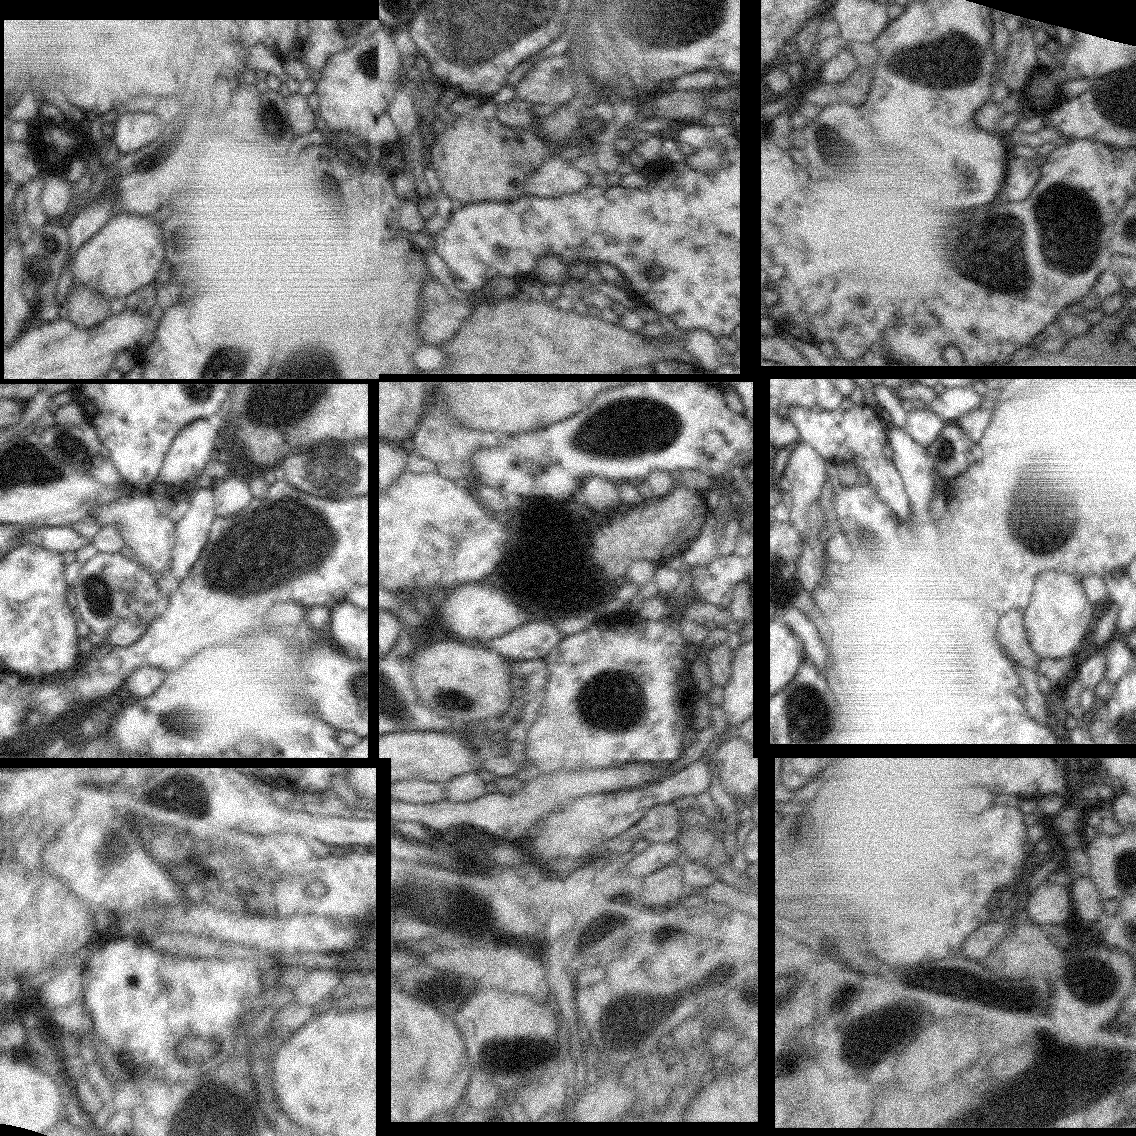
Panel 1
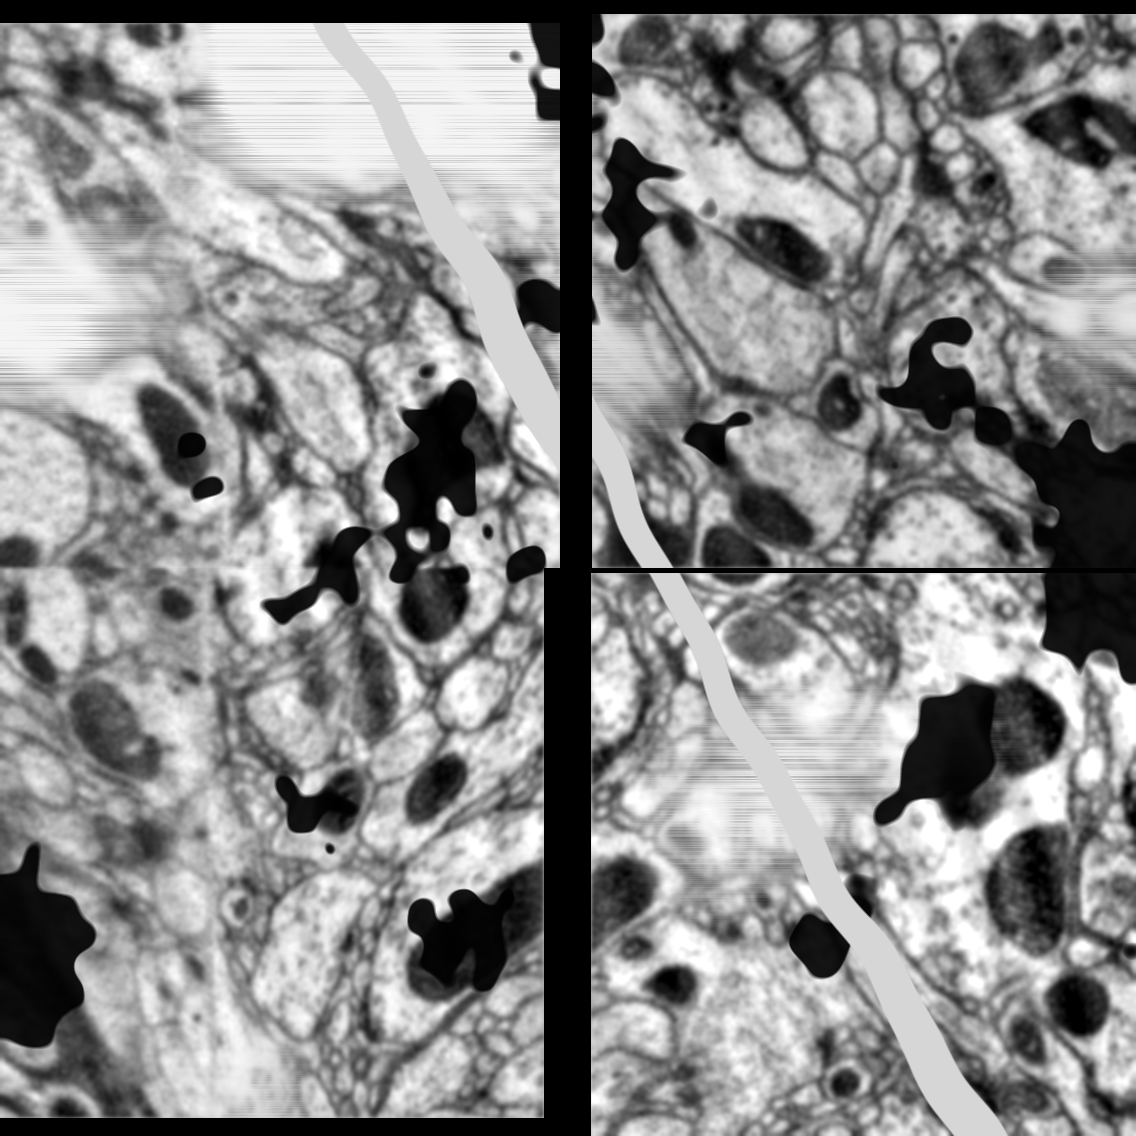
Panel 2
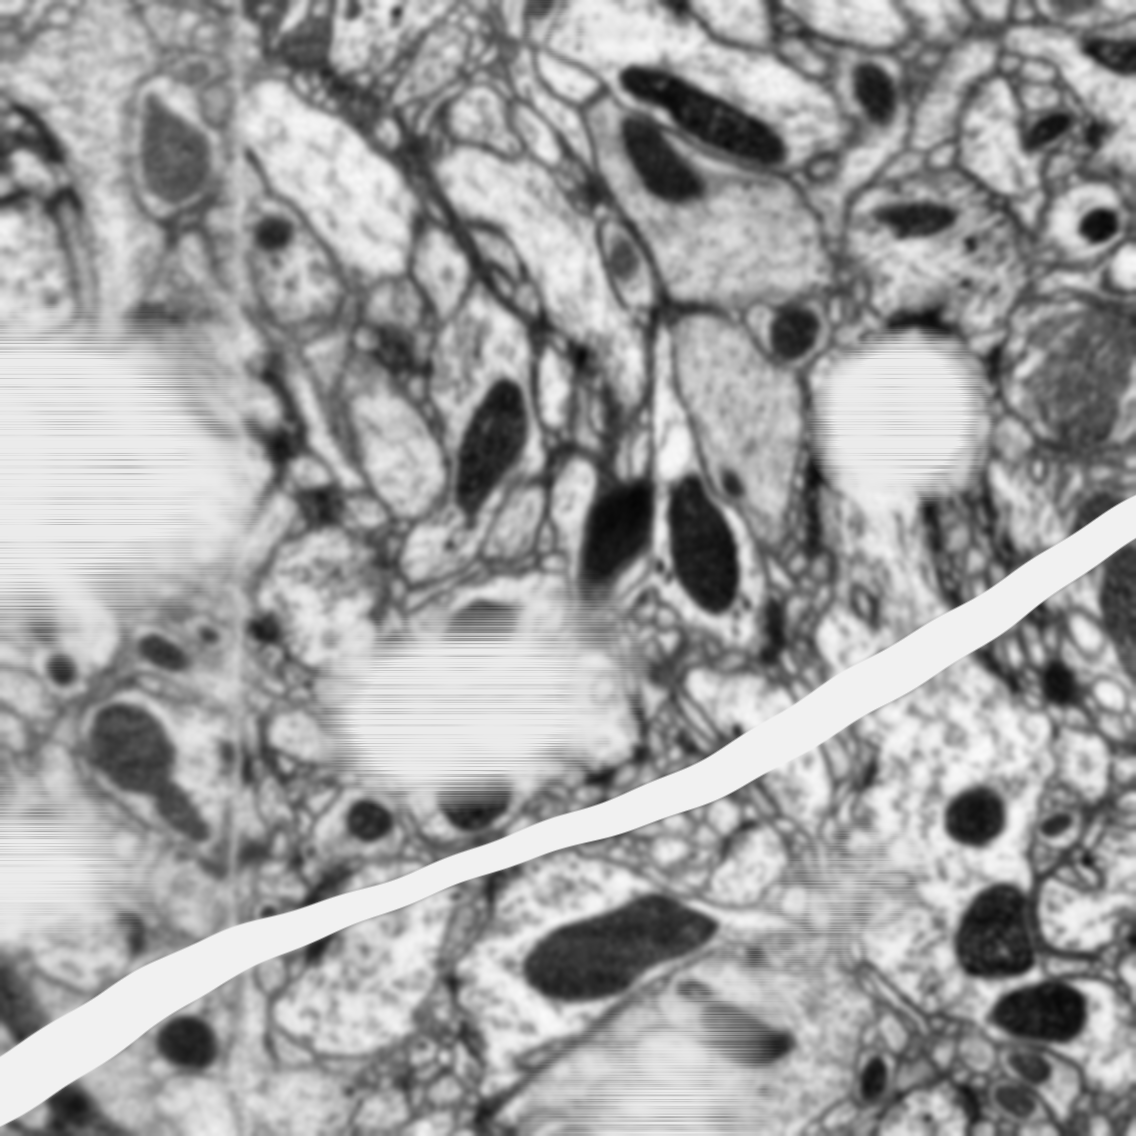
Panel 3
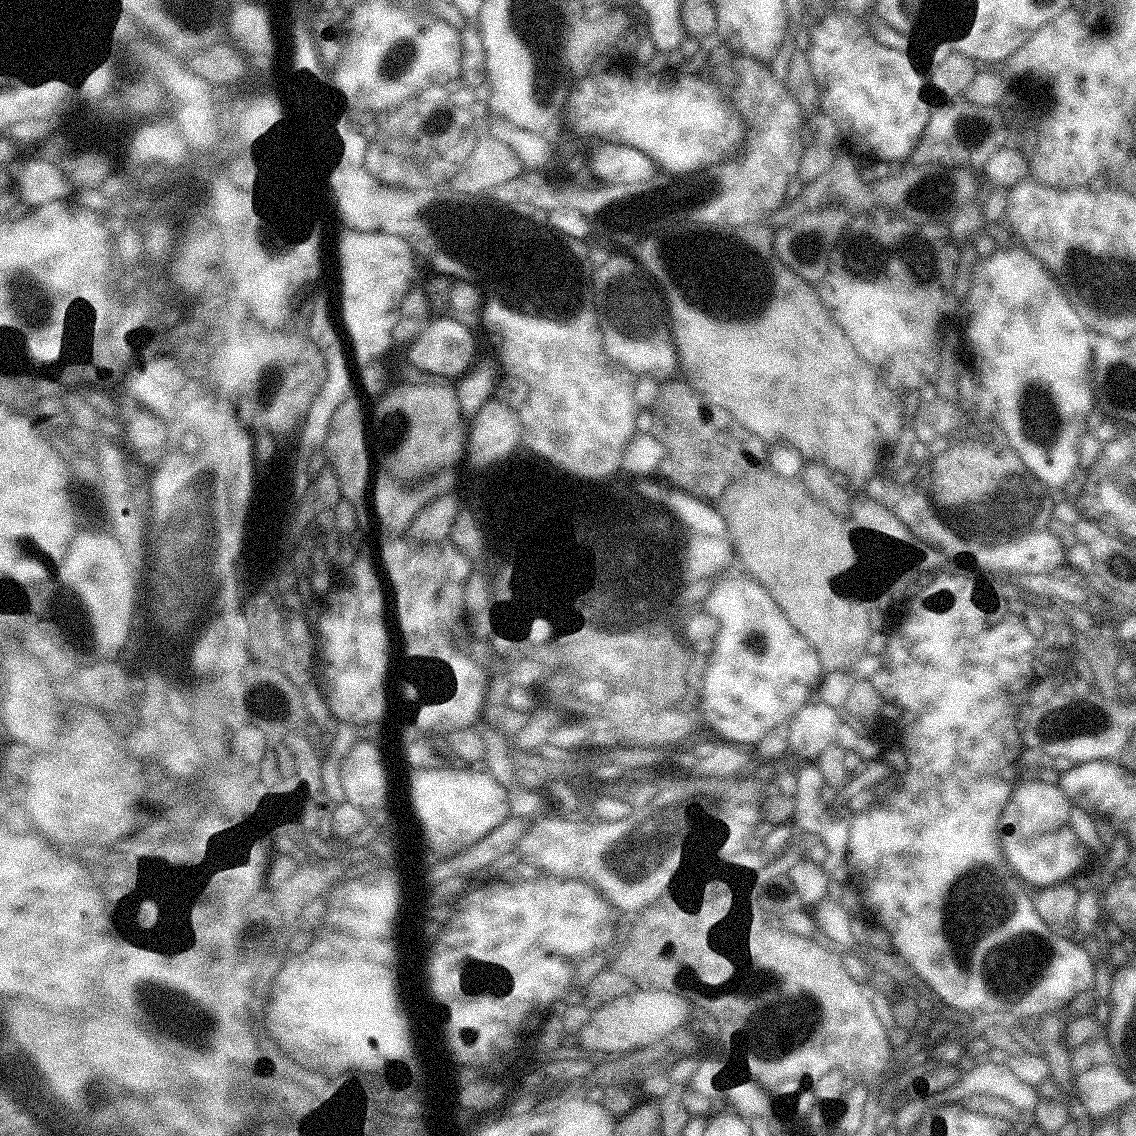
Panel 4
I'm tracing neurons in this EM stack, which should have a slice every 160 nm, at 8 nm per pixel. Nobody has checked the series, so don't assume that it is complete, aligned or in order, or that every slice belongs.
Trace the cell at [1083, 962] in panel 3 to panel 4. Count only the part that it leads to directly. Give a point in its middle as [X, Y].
[1056, 904]

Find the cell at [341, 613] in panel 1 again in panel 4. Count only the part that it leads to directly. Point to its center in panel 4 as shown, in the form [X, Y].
[443, 348]

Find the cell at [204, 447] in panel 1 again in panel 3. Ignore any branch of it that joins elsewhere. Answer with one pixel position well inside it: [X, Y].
[574, 84]

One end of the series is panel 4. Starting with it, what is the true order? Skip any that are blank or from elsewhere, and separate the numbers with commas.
4, 1, 3, 2

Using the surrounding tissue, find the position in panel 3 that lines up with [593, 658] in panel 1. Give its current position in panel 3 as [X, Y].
[532, 598]

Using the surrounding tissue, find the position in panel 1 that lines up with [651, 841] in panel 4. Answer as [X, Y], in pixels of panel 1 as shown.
[869, 539]

